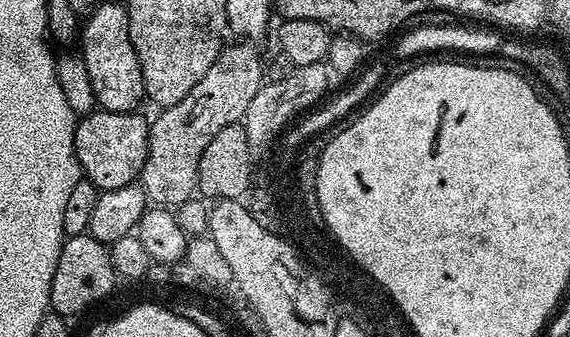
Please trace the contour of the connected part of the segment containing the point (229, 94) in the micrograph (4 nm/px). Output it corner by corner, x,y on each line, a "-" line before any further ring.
226,44
211,63
211,71
187,91
183,99
174,105
166,105
157,118
152,118
149,127
149,150
143,163
139,184
145,196
154,206
176,207
185,201
194,200
198,192
197,172
199,159
207,151
207,143
223,131
223,127
244,122
245,112
251,99
260,91
266,80
263,57
252,49
252,44

